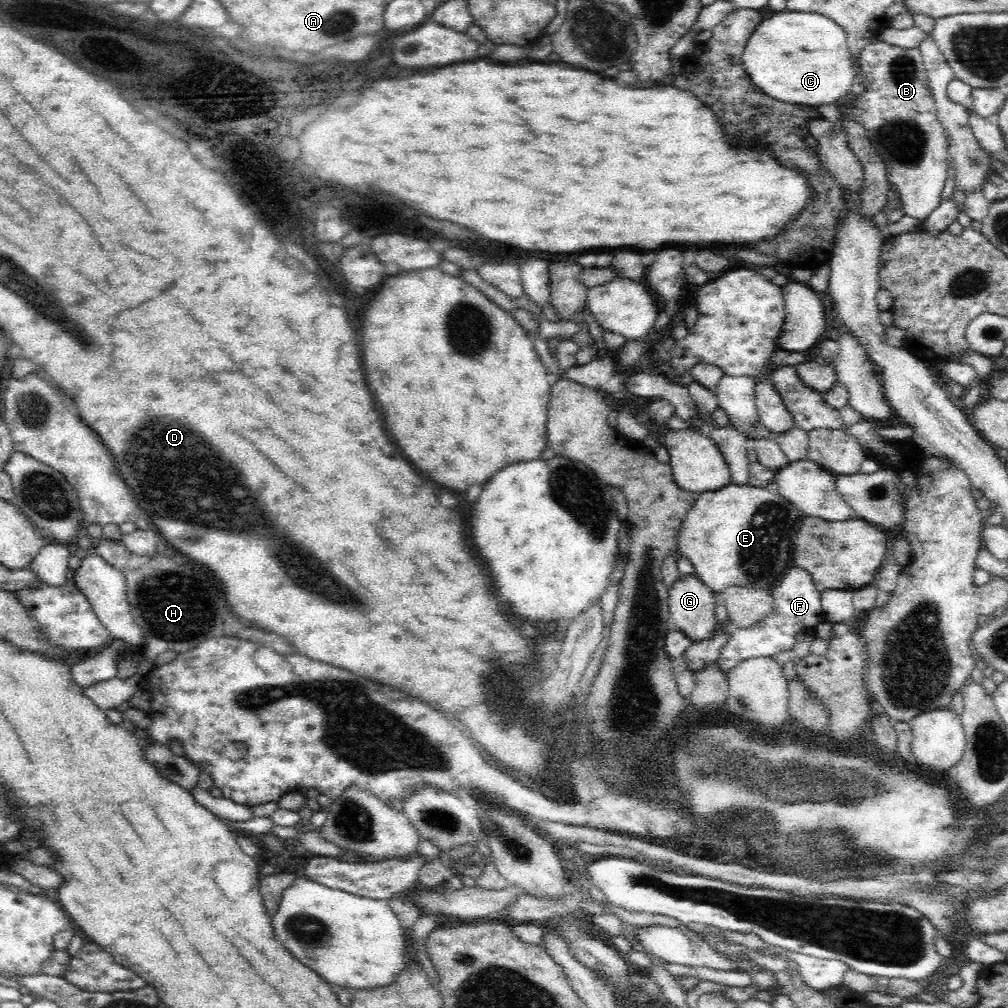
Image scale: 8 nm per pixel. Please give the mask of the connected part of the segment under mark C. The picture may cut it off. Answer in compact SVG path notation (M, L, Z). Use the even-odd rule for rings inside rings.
M775 12L753 30L742 64L764 94L792 104L834 104L850 93L856 74L847 34L831 18L818 13Z

